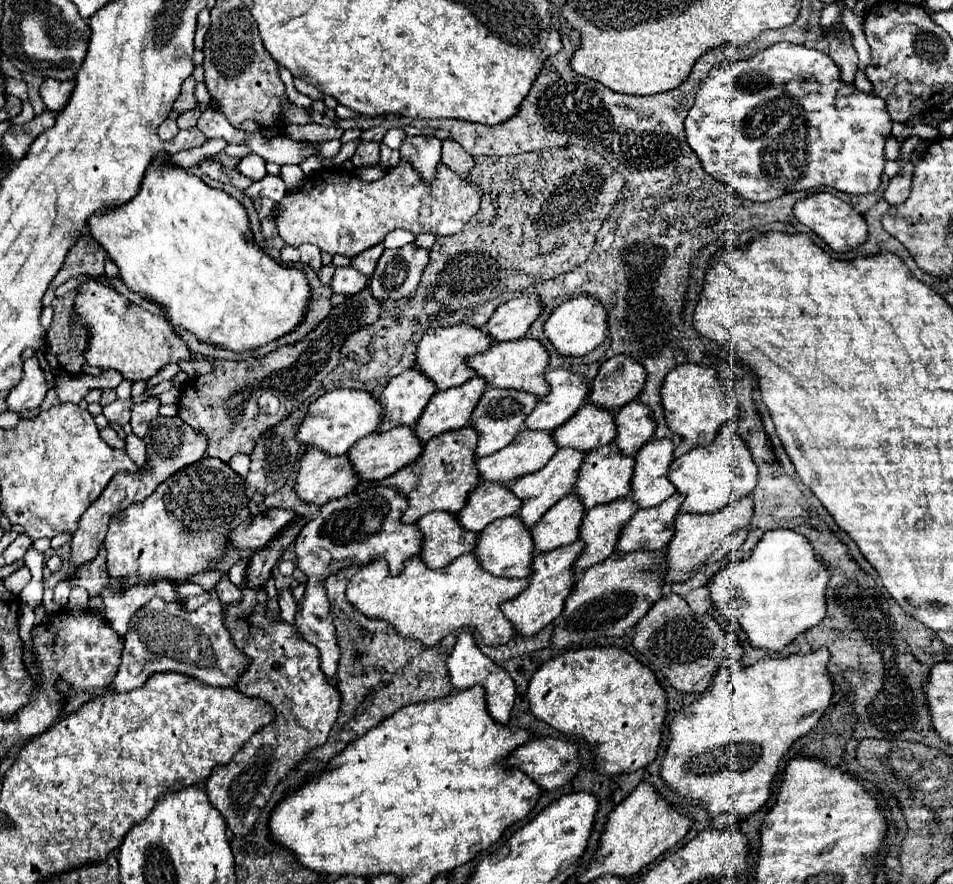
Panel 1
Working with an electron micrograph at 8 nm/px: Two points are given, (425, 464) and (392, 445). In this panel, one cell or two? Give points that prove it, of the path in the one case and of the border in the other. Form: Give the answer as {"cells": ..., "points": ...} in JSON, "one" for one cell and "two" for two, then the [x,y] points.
{"cells":"two","points":[[362,481],[374,483],[384,480],[397,472],[397,470],[403,468],[403,466],[414,462],[422,452],[422,443]]}

